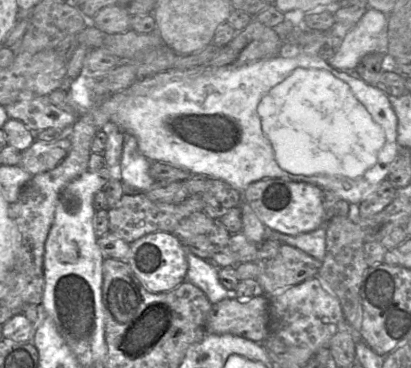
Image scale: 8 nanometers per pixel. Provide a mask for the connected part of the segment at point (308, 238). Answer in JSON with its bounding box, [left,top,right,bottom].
[266,224,326,263]

